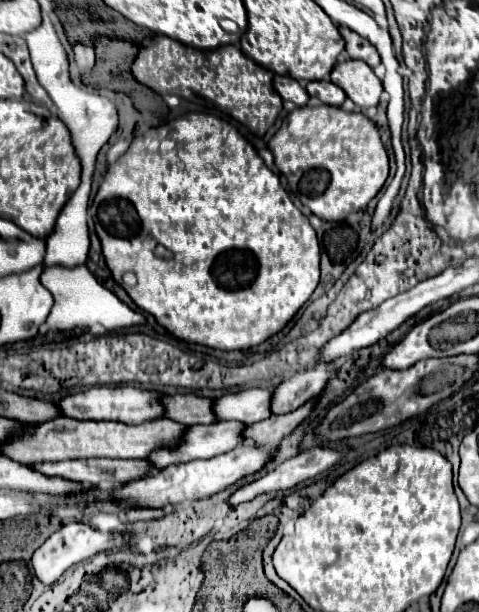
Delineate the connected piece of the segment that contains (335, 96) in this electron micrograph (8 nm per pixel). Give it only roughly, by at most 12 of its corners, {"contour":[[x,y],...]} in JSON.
{"contour":[[330,80],[308,82],[308,94],[322,104],[342,106],[346,94]]}

